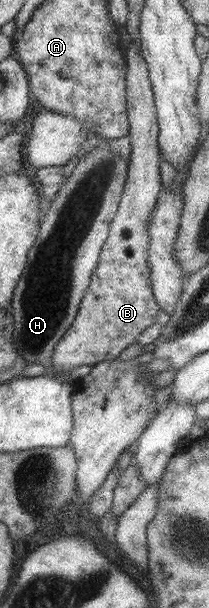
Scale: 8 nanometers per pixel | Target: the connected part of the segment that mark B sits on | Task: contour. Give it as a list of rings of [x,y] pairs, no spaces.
[[[133,40],[127,44],[126,60],[128,61],[128,117],[130,121],[130,139],[132,153],[130,156],[130,169],[128,172],[128,182],[124,192],[124,198],[120,204],[120,210],[113,219],[110,228],[110,237],[104,244],[100,263],[97,270],[93,273],[91,284],[85,293],[83,302],[80,306],[77,318],[73,321],[72,327],[57,345],[53,355],[55,368],[69,370],[77,366],[96,365],[103,361],[111,361],[120,358],[121,354],[132,344],[137,342],[137,338],[151,328],[160,319],[161,307],[157,302],[153,288],[151,266],[149,266],[149,251],[152,246],[152,218],[163,188],[163,178],[161,178],[161,151],[158,140],[160,139],[160,124],[158,117],[158,106],[150,75],[149,65],[144,58],[142,44],[137,46]]]

